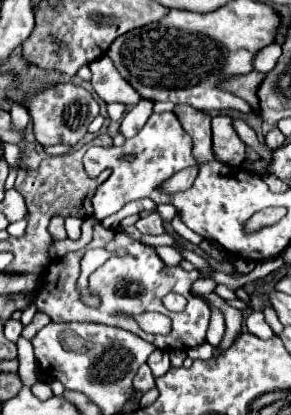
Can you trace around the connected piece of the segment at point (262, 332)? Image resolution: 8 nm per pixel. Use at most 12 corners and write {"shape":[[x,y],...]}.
{"shape":[[252,311],[246,319],[248,333],[264,341],[274,335],[262,311]]}

